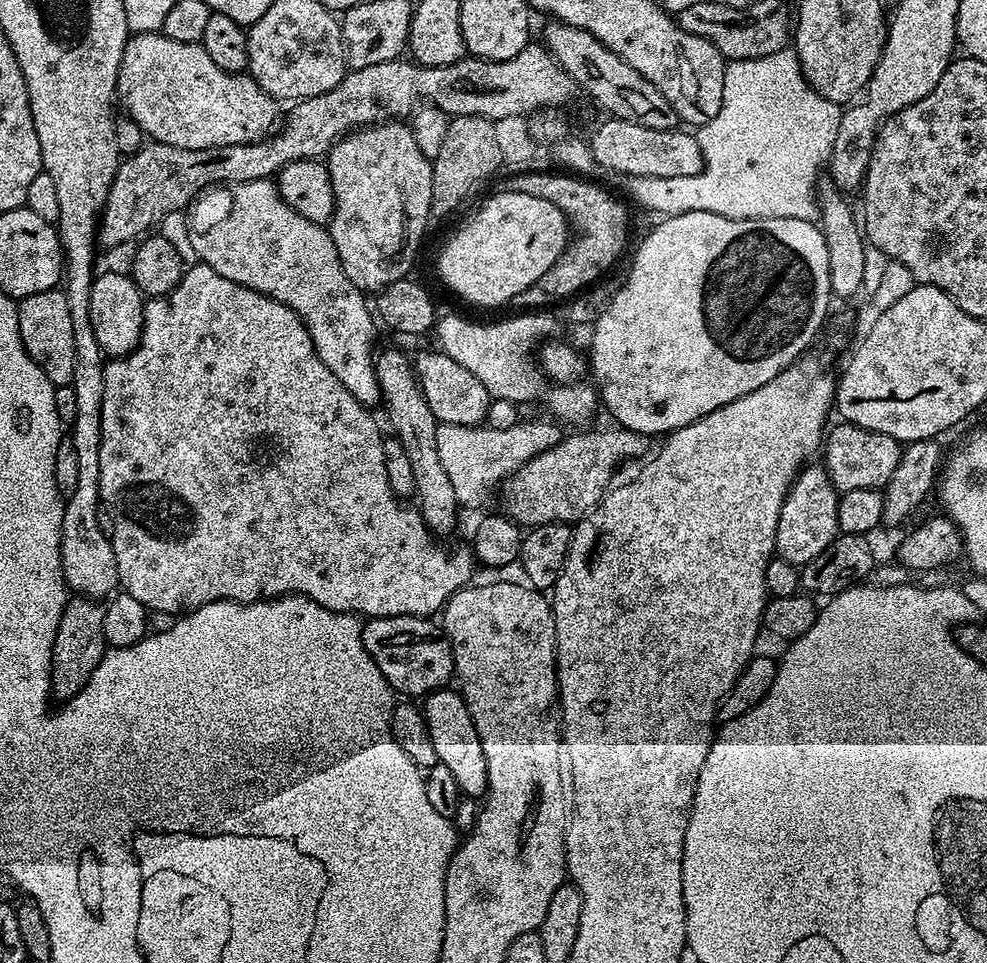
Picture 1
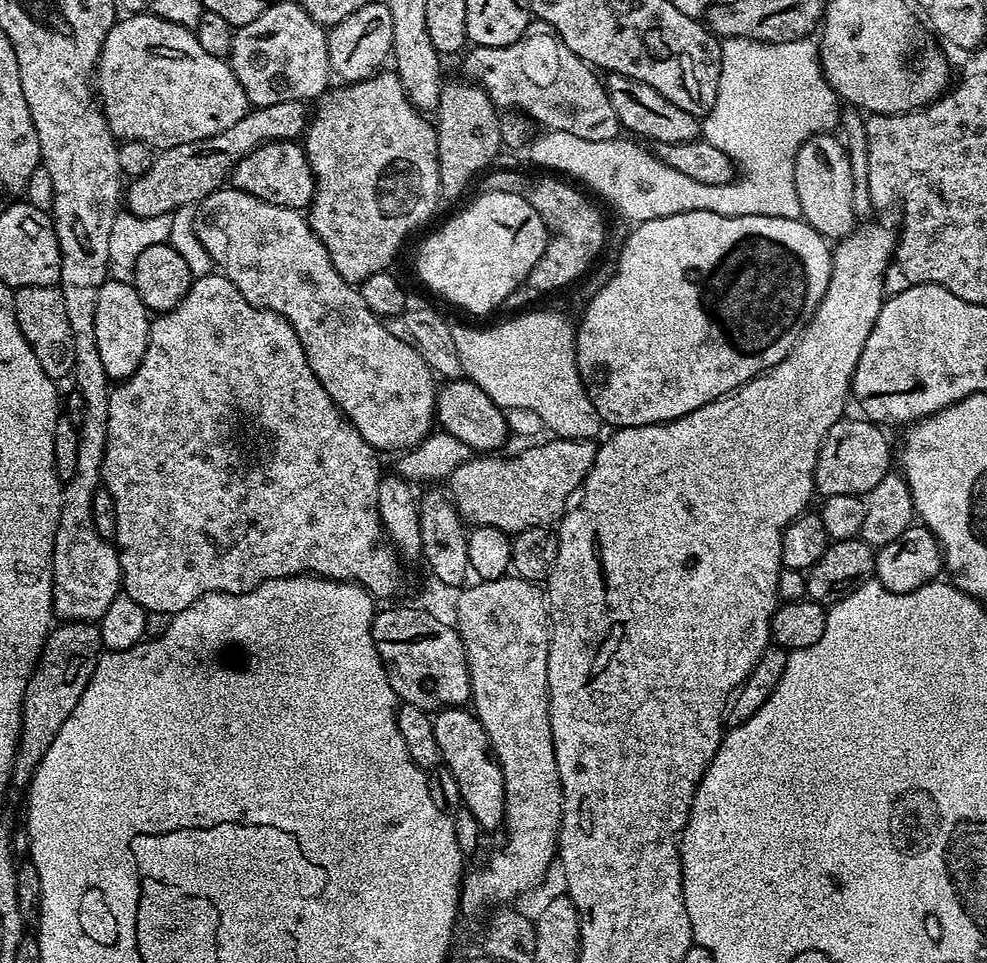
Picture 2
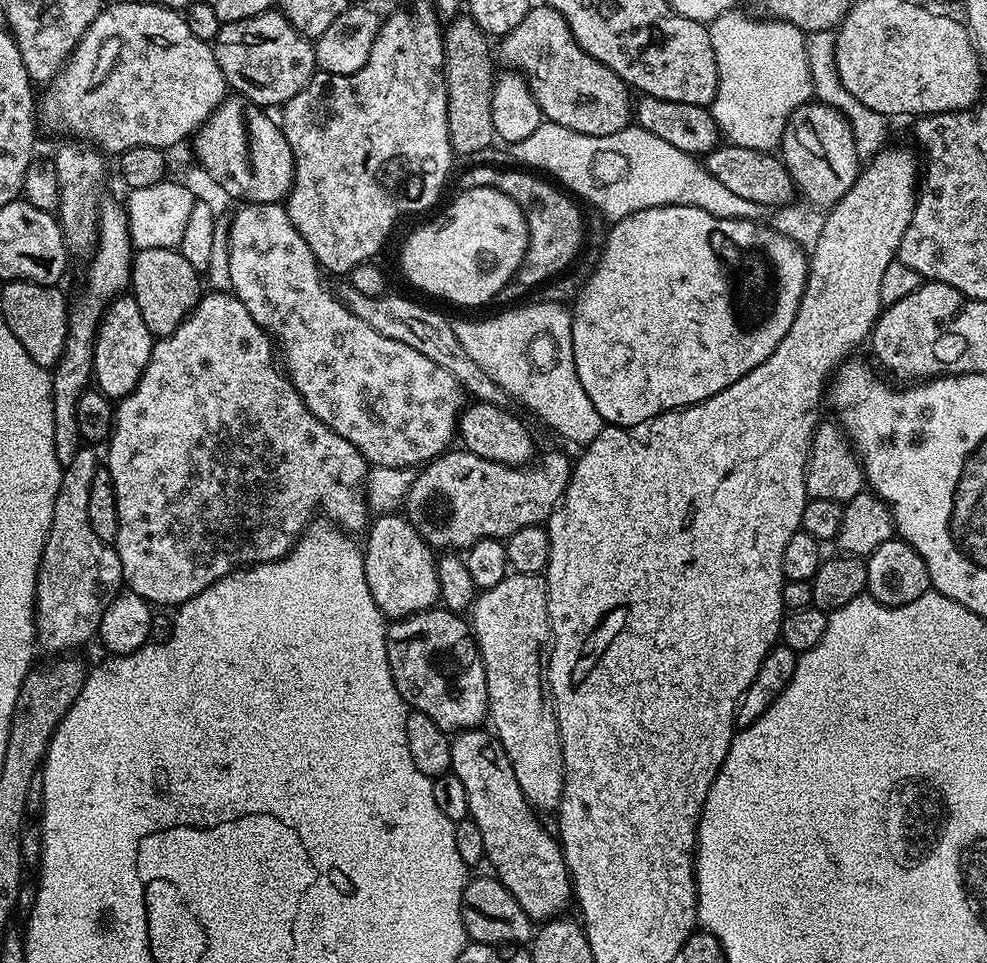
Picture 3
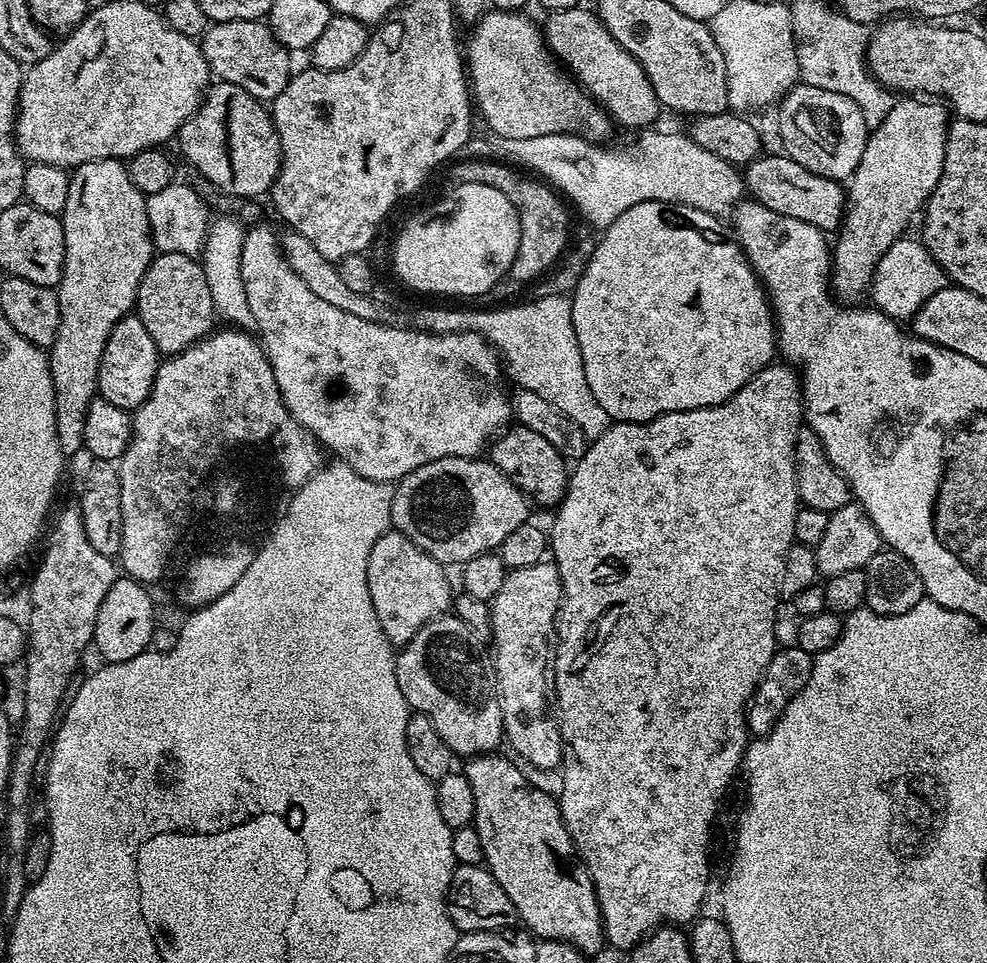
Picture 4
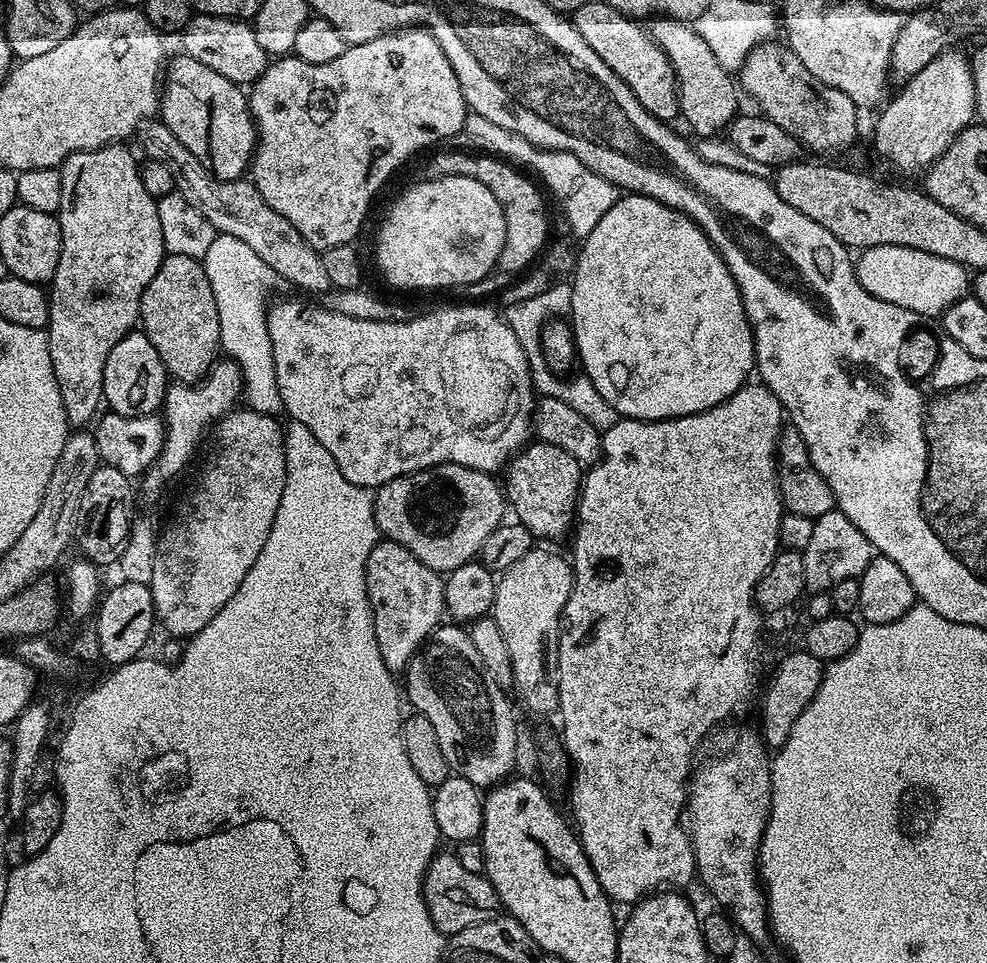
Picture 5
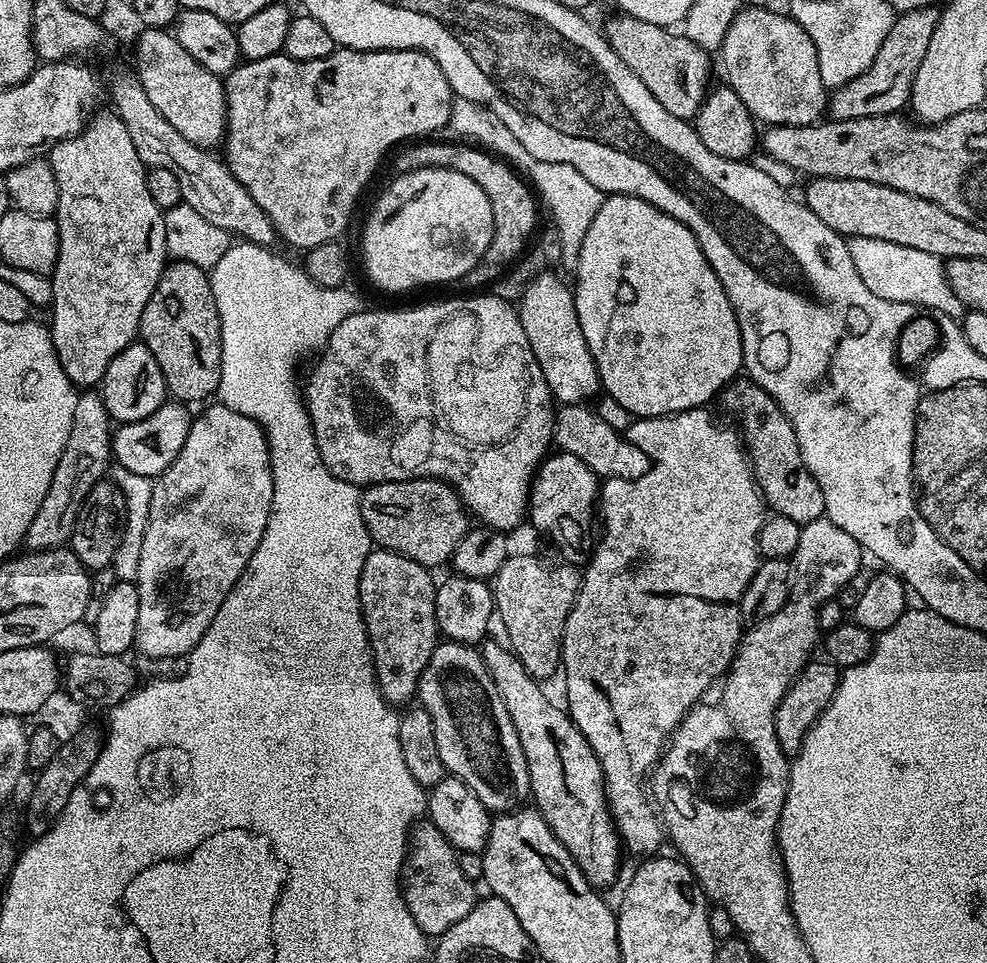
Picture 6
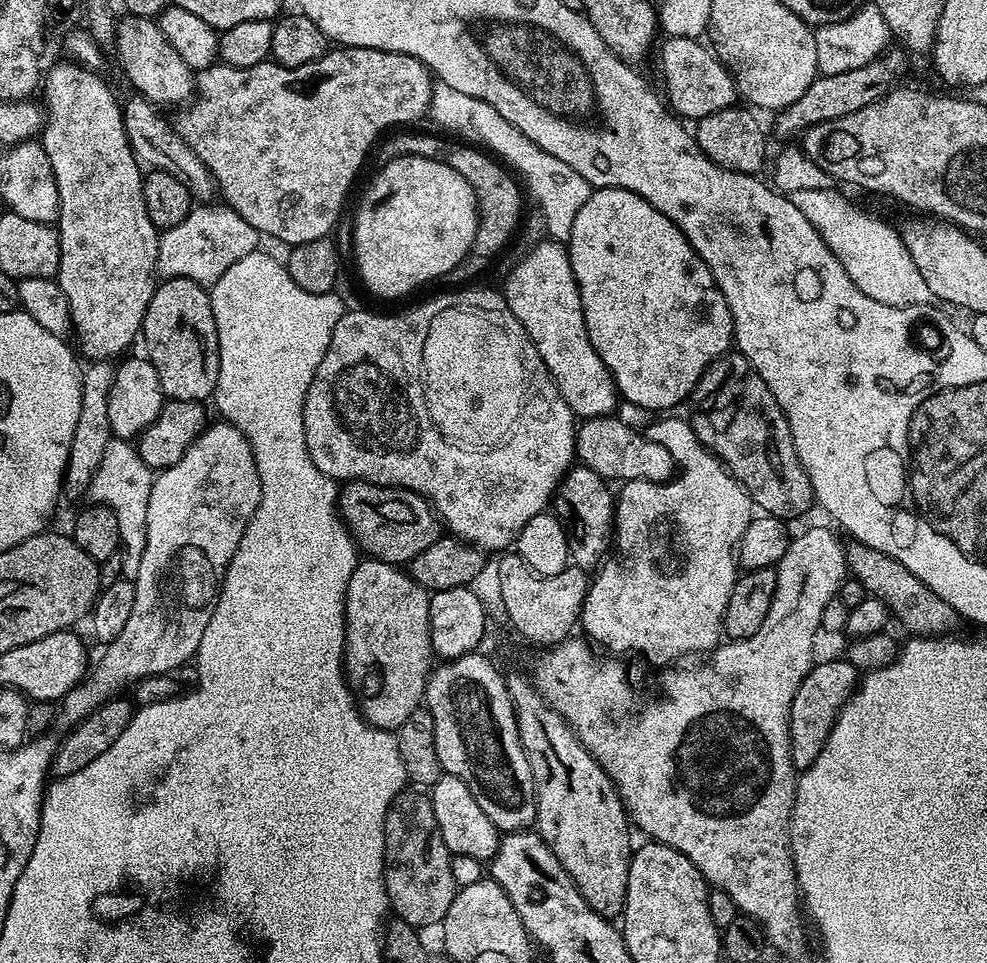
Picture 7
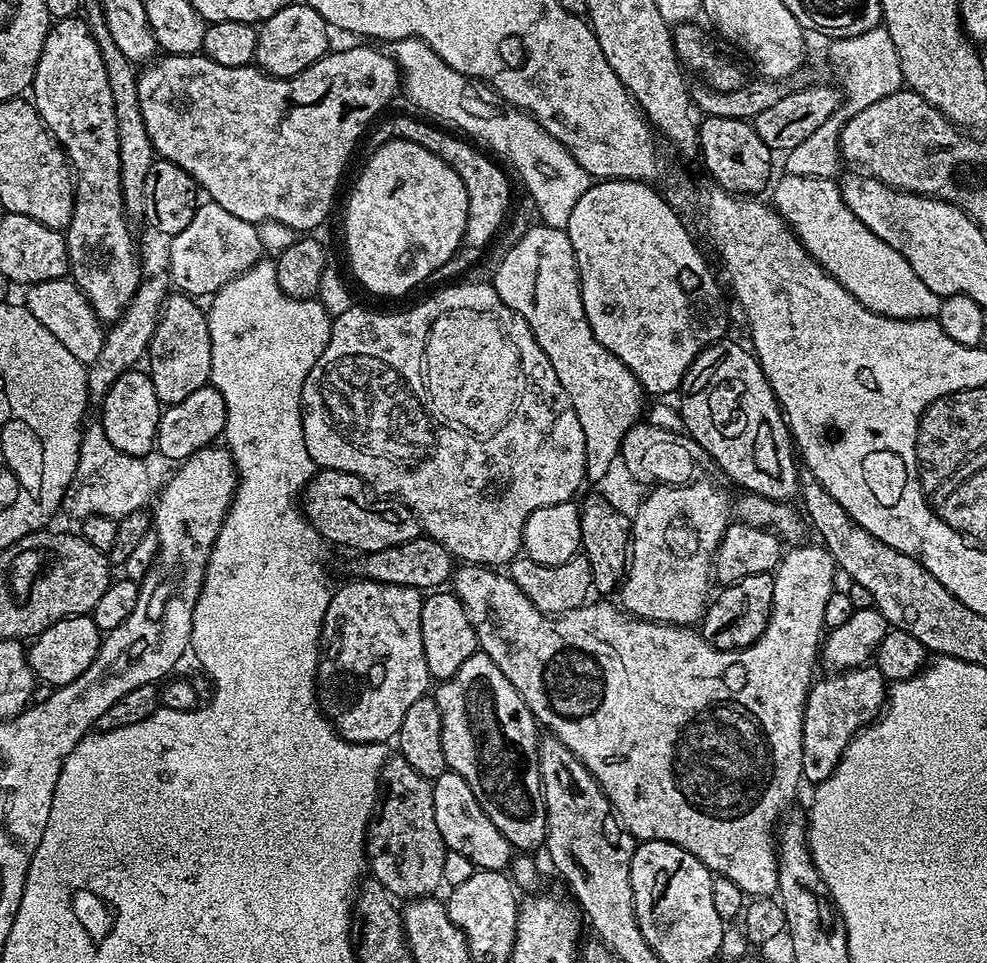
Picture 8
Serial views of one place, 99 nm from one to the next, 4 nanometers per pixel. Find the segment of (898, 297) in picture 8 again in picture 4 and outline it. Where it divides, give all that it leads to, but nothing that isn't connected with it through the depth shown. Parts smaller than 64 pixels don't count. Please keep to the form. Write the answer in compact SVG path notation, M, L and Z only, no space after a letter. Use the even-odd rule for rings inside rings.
M916 238L908 239L896 240L894 246L890 246L886 254L882 254L878 266L872 271L871 303L876 311L885 312L890 319L897 322L911 321L919 308L946 286L944 271L924 249L923 243Z

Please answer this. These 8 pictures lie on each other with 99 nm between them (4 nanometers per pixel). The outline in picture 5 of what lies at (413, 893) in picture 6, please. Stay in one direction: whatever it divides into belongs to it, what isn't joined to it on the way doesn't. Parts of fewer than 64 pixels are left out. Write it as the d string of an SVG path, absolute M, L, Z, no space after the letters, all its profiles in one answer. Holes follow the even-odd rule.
M441 851L430 862L424 875L424 901L434 926L438 926L445 937L466 930L466 926L478 926L478 922L493 920L502 912L498 894L487 876L466 870L451 851Z

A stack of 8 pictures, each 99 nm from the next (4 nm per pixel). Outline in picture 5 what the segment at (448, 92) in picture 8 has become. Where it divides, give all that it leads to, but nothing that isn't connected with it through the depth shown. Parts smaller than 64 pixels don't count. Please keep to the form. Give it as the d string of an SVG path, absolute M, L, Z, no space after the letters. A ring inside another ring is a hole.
M469 111L468 117L464 119L463 135L468 136L469 142L473 144L469 145L473 149L499 156L529 173L537 172L532 174L538 177L539 183L547 189L550 196L552 191L553 198L560 203L560 208L564 211L564 220L568 223L569 230L577 238L588 236L590 230L598 226L602 214L606 214L606 210L610 210L610 206L616 204L618 199L616 185L594 174L594 170L590 170L590 166L583 164L572 152L539 148L529 144L526 138L522 138L522 134L514 134L506 130L506 126L498 126L495 122L490 122L490 118L482 118L482 114L473 111Z

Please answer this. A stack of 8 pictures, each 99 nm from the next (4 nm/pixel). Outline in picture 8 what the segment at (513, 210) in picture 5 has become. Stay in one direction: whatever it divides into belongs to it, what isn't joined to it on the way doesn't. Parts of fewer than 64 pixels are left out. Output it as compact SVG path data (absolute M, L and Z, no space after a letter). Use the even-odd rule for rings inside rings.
M392 116L389 120L381 119L371 129L371 147L377 149L386 142L405 140L406 142L418 142L418 146L438 154L438 158L442 158L442 162L446 162L446 166L450 166L450 170L454 170L454 174L458 174L458 178L462 178L462 186L466 186L468 213L466 214L463 246L474 246L481 250L487 249L487 244L491 240L493 243L499 237L514 204L512 188L508 185L509 173L487 151L481 150L475 143L465 139L463 135L453 134L427 119L419 119L415 120L412 116ZM451 134L456 136L451 136Z

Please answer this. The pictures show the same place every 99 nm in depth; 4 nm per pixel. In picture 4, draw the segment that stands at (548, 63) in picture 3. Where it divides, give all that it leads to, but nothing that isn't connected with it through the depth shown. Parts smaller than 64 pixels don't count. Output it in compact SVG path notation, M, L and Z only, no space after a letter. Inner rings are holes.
M577 6L557 12L548 12L545 17L544 24L542 20L544 43L561 65L567 68L568 64L567 71L579 81L584 91L612 117L619 127L621 124L624 128L636 128L635 130L651 129L655 125L652 123L659 118L660 112L662 113L662 105L660 99L654 94L654 86L650 86L650 78L646 78L646 70L642 70L640 63L622 46L618 46L618 42L614 42L610 30L602 26L595 11L591 7Z

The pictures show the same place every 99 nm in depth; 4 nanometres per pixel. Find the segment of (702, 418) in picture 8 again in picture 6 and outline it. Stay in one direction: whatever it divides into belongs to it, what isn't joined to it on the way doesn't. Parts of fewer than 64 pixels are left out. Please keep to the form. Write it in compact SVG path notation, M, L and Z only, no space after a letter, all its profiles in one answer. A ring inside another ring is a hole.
M737 378L724 389L722 393L723 400L725 410L737 412L740 415L741 422L744 423L742 439L752 465L752 475L756 477L756 485L760 488L760 495L763 496L765 505L775 515L790 518L792 521L801 524L801 526L821 519L824 516L822 490L816 479L810 474L808 467L802 462L802 454L794 430L790 426L786 414L782 414L782 410L774 402L774 398L770 398L770 394L766 394L766 390L758 387L751 378Z

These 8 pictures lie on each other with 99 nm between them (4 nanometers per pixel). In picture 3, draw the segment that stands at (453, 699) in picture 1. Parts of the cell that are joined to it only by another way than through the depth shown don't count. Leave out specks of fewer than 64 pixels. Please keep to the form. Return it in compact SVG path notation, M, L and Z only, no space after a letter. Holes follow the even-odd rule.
M483 727L465 728L451 737L450 771L456 775L458 782L466 790L468 815L474 822L478 822L478 830L482 830L482 846L487 863L492 863L491 871L510 894L526 910L526 914L534 922L543 922L561 915L560 912L567 904L573 903L572 878L568 874L568 867L564 861L564 852L560 848L560 841L552 836L540 825L537 813L528 799L522 794L518 786L518 778L514 778L514 766L510 766L510 758L505 754L504 747L495 734Z

